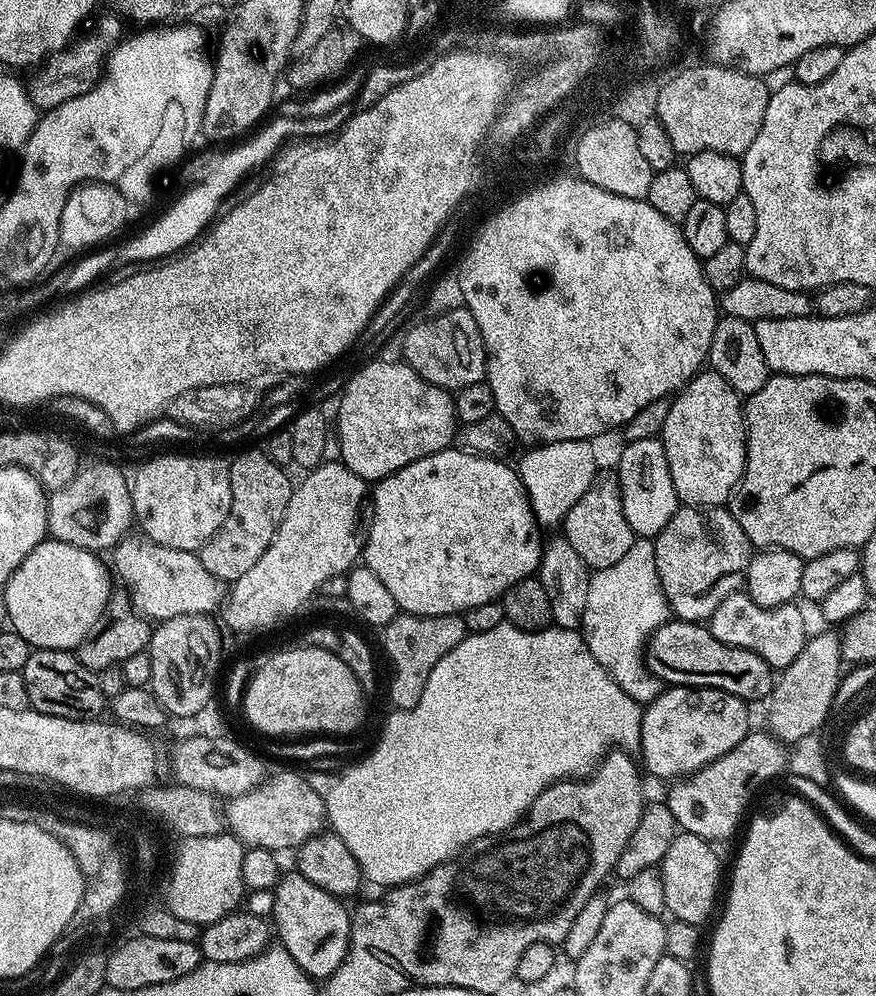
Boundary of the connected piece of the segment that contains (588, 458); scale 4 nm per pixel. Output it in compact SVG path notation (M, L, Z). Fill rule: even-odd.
M567 440L532 446L525 451L528 453L518 463L520 481L541 529L563 525L566 514L570 514L570 506L574 506L574 502L578 502L594 482L598 465L592 447L591 440Z

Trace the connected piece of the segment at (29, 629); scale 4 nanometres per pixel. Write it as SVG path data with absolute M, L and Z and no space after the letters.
M51 538L34 546L2 588L11 631L22 634L33 649L79 648L114 595L109 565L100 559L97 553Z

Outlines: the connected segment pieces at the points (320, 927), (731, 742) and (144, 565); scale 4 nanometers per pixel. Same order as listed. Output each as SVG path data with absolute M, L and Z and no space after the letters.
M295 870L288 871L276 883L273 891L273 912L270 917L274 934L309 979L323 980L344 961L351 932L351 913L339 897L315 886Z
M668 686L661 691L643 709L642 730L640 731L640 747L638 755L644 759L642 768L645 773L657 776L660 780L675 781L677 778L691 776L693 772L704 768L710 762L722 758L750 731L748 725L748 708L745 701L734 694L726 694L713 688L682 688Z
M135 535L121 540L110 552L111 571L119 583L121 580L128 587L126 595L133 612L149 622L159 622L179 616L207 616L223 605L225 581L214 578L202 566L196 552L174 550L151 542L140 544L141 537Z

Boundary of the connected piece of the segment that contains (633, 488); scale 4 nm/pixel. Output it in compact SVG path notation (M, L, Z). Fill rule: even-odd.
M650 438L627 442L623 447L620 452L620 468L615 469L615 474L620 479L622 514L626 514L626 522L630 522L633 537L655 538L678 509L670 466L666 462L666 450L659 439Z

